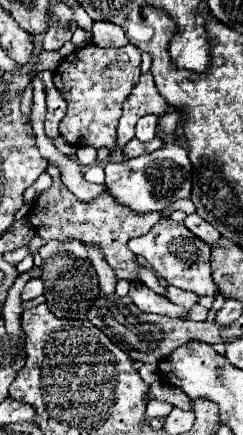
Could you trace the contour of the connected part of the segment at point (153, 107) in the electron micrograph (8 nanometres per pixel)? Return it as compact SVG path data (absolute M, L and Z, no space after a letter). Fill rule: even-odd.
M151 72L141 74L141 78L135 84L135 88L131 90L129 98L123 102L123 116L121 116L119 128L117 128L117 134L119 134L117 150L111 152L111 160L113 162L125 160L123 146L135 136L135 124L137 124L137 120L141 116L145 116L145 114L161 116L167 106L169 104L165 102L165 98L155 88L155 82L153 82Z

